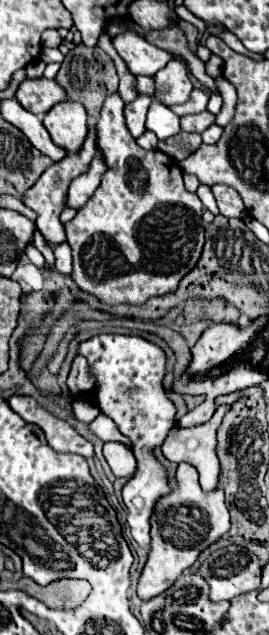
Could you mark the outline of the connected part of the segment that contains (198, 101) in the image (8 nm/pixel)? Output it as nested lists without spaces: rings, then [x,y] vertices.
[[[194,90],[192,96],[188,98],[188,102],[184,104],[178,104],[178,106],[170,106],[170,110],[178,116],[184,116],[184,114],[198,114],[198,112],[204,112],[206,110],[206,104],[208,104],[208,92],[204,90]]]

